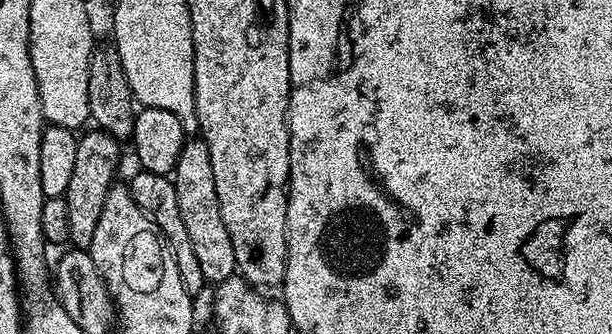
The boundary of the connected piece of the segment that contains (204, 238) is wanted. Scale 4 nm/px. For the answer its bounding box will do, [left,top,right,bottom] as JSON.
[174,137,237,284]

